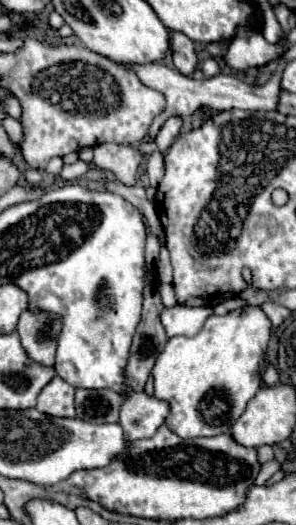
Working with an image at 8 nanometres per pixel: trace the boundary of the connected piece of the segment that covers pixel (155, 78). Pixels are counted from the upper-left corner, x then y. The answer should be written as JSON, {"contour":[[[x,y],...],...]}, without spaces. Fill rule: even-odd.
{"contour":[[[148,63],[148,65],[134,65],[132,67],[134,73],[140,77],[140,81],[146,87],[152,87],[156,91],[160,91],[166,97],[168,107],[162,111],[160,117],[154,119],[152,127],[150,127],[150,137],[158,133],[158,129],[162,127],[162,123],[168,117],[190,117],[192,113],[196,113],[200,107],[208,107],[214,111],[228,111],[228,109],[264,109],[264,111],[274,111],[274,99],[278,99],[278,91],[280,91],[280,79],[278,75],[274,75],[268,83],[264,85],[248,85],[232,75],[216,75],[210,79],[192,79],[192,77],[184,77],[180,75],[176,69],[166,67],[164,63]]]}

